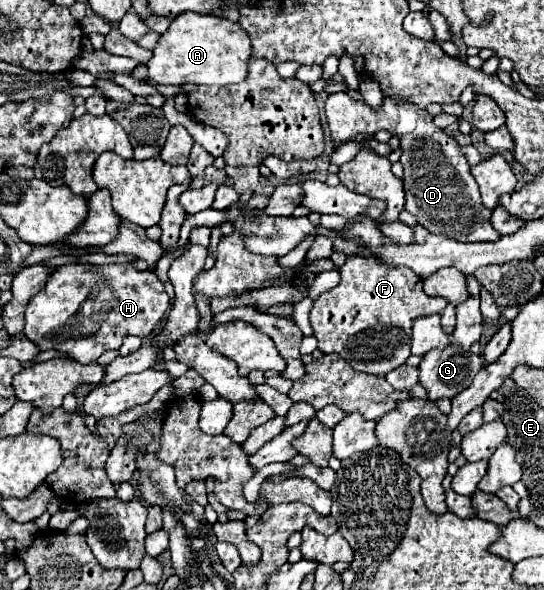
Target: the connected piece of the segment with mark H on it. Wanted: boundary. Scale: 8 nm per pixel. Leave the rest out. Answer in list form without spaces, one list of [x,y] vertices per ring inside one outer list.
[[[65,264],[53,270],[47,286],[35,294],[25,310],[25,330],[23,334],[37,344],[41,350],[61,350],[71,354],[81,364],[97,362],[99,356],[107,350],[119,350],[125,336],[145,338],[155,330],[157,322],[165,316],[169,308],[169,296],[165,292],[163,282],[155,276],[155,272],[141,272],[133,264]]]

